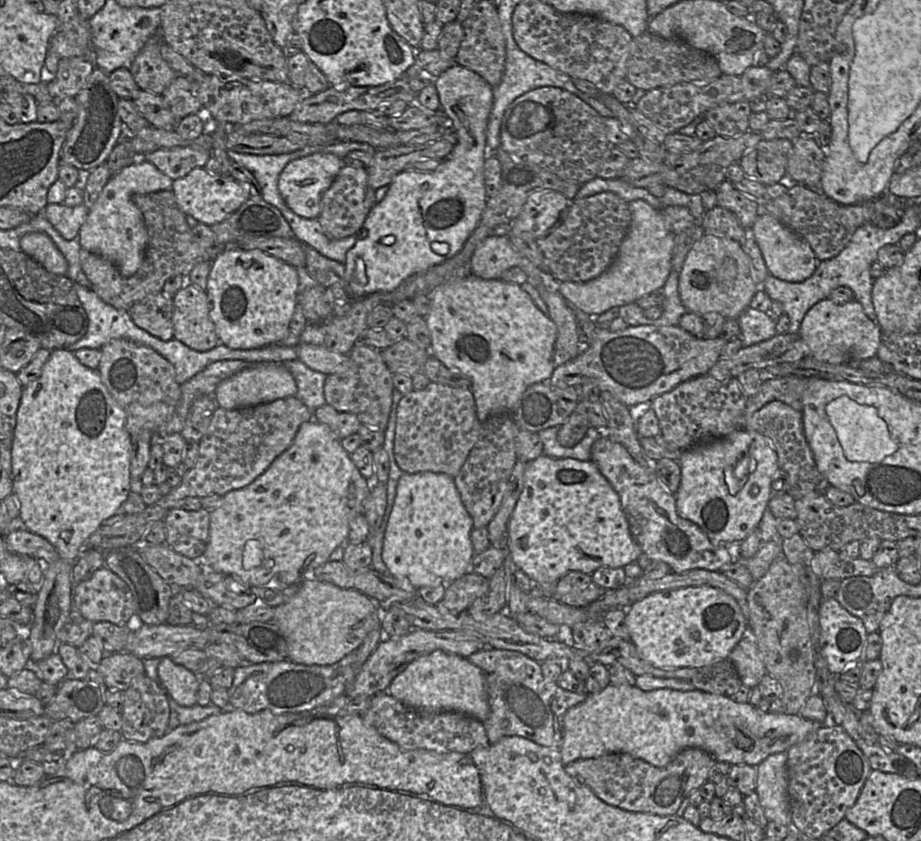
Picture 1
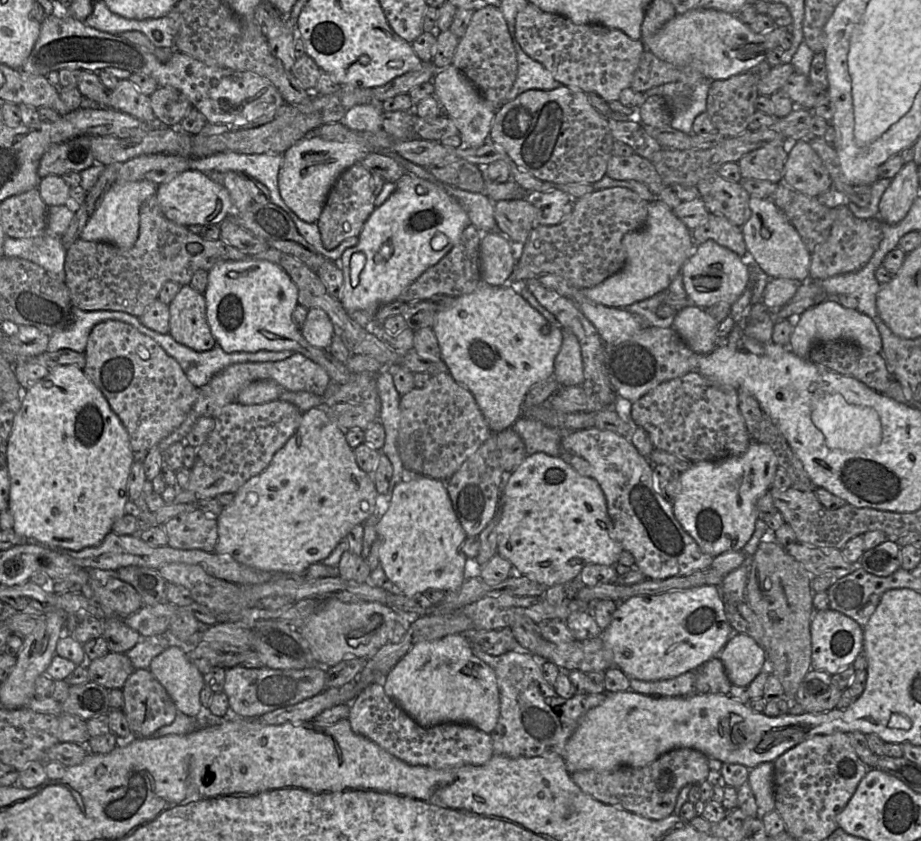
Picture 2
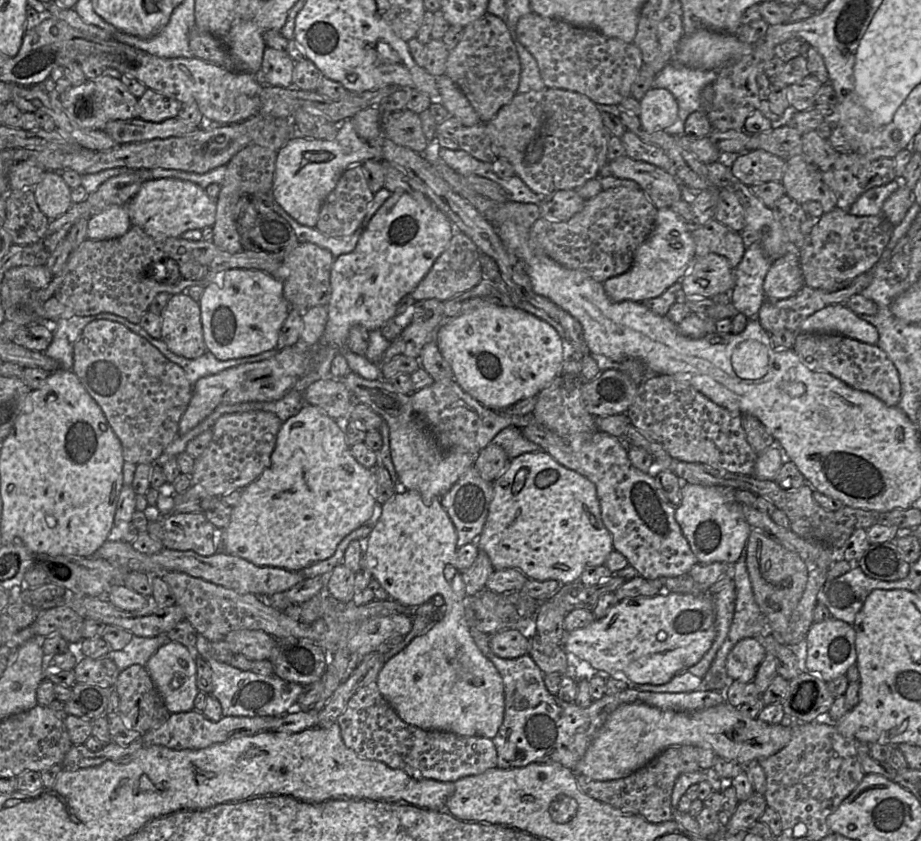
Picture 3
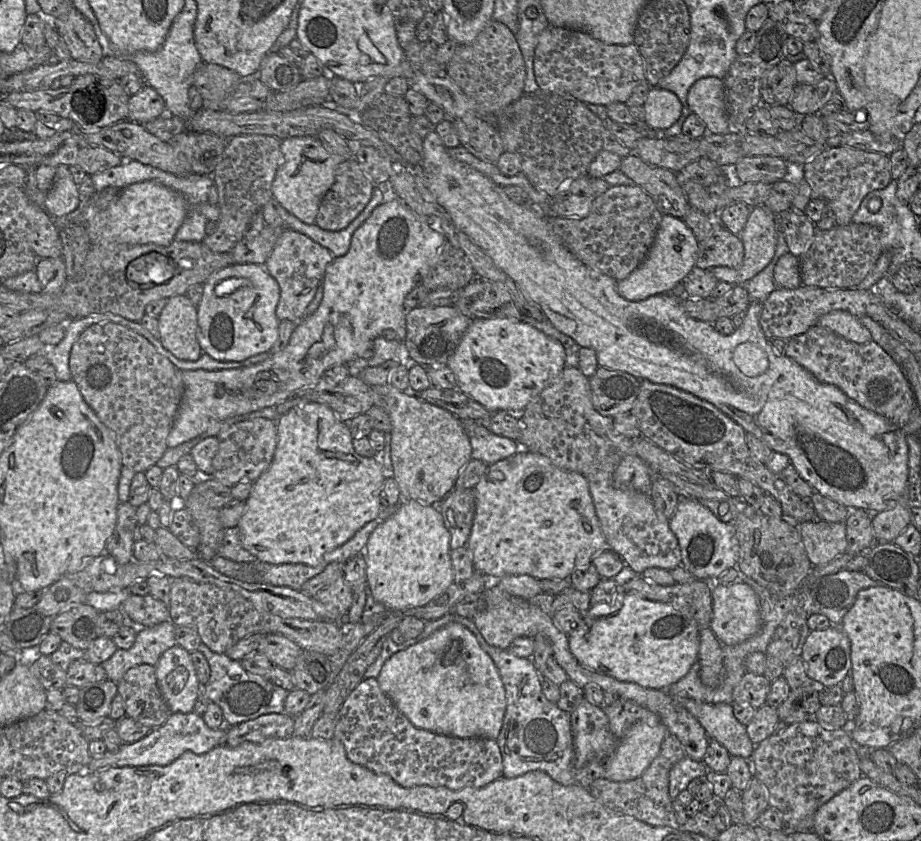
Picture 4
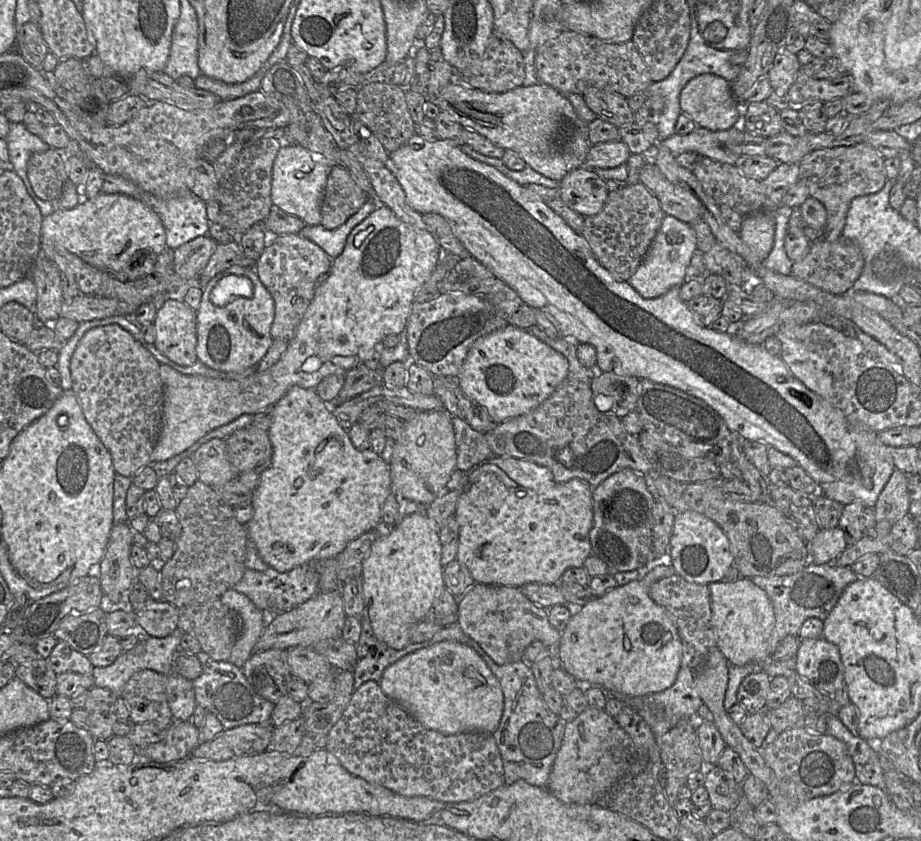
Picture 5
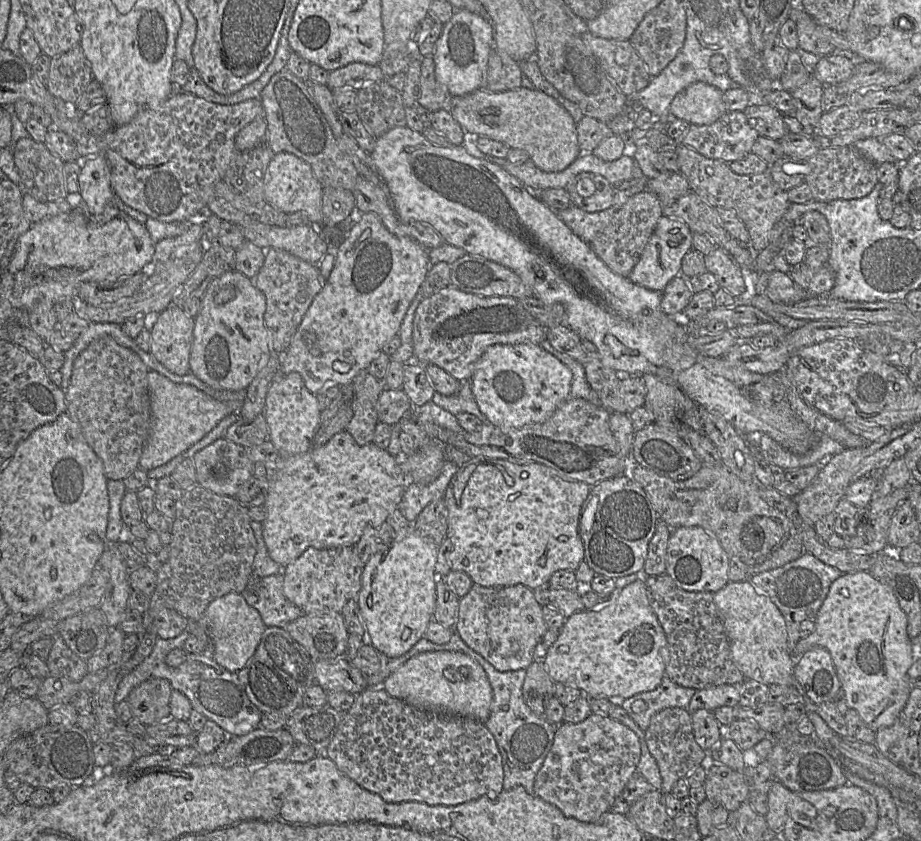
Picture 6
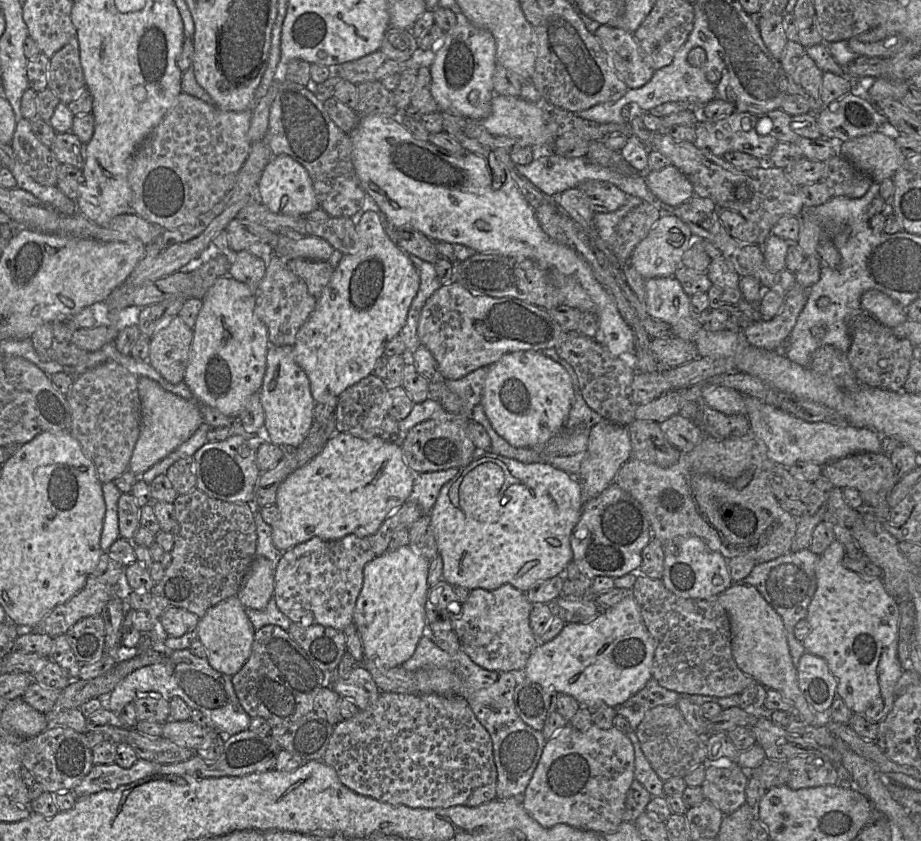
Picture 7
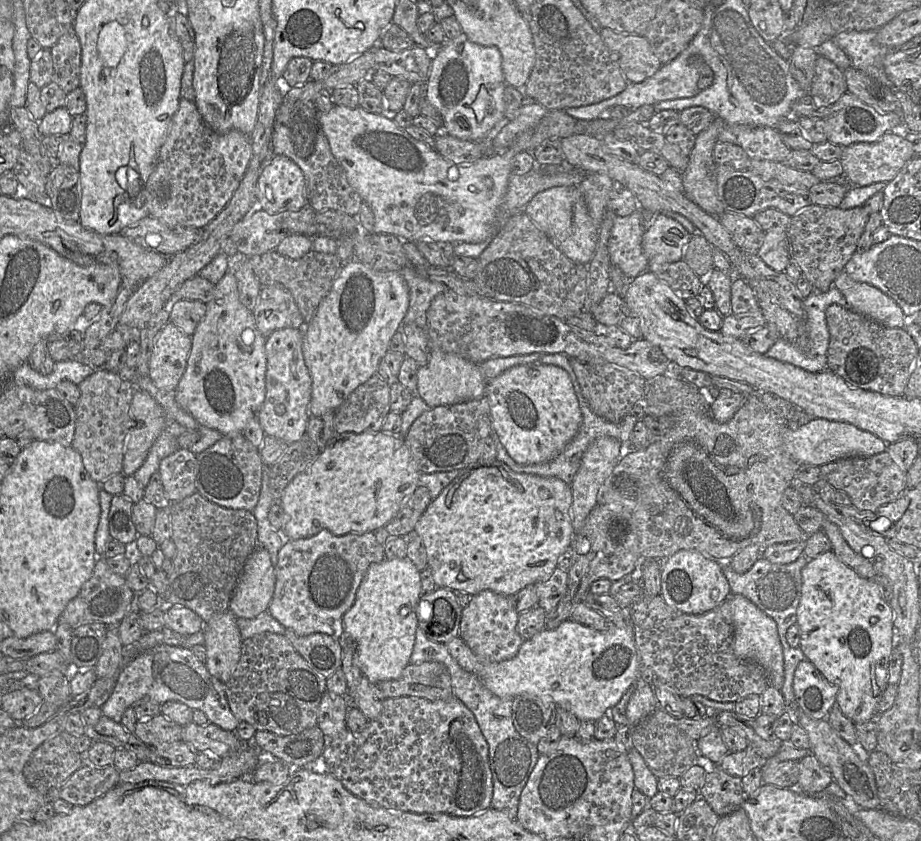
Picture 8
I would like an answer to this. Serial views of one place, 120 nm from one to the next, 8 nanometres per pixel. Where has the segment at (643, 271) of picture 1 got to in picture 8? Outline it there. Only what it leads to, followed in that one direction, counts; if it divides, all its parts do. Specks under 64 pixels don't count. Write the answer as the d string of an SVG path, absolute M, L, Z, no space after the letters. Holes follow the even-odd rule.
M659 213L646 229L642 246L652 261L677 262L682 259L691 236L675 219Z

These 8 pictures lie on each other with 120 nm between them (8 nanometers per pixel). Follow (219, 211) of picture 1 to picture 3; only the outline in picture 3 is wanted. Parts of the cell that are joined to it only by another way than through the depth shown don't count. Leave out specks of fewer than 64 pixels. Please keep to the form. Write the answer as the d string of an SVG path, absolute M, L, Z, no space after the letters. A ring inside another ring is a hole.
M178 178L145 181L137 194L126 204L132 225L140 227L156 239L180 237L191 229L213 226L216 221L217 198L211 198L198 184Z

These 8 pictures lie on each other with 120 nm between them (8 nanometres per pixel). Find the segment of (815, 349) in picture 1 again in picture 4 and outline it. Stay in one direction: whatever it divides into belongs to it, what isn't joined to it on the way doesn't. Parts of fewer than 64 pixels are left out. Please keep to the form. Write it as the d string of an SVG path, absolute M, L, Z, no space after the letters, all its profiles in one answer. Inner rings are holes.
M831 311L821 316L817 324L850 342L864 344L872 340L871 332L860 323L859 317L848 311Z

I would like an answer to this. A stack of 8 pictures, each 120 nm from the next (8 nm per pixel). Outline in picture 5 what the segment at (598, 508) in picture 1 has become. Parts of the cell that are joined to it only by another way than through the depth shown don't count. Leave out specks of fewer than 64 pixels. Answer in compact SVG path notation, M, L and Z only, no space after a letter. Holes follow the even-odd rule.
M493 456L473 466L464 474L463 490L454 513L459 525L459 546L456 559L468 568L475 583L510 587L521 587L528 583L556 584L567 568L583 568L585 559L591 555L589 533L593 525L592 491L593 487L585 480L574 478L568 482L559 483L554 480L551 471L544 466L515 457Z

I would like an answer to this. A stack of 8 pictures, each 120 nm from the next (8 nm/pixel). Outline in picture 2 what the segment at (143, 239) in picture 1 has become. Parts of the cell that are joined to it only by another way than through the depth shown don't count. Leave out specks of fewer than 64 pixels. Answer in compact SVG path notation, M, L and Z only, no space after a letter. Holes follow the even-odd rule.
M150 180L114 183L101 204L89 217L80 238L87 241L108 242L123 249L133 247L139 235L139 212L142 202L154 195L158 185Z

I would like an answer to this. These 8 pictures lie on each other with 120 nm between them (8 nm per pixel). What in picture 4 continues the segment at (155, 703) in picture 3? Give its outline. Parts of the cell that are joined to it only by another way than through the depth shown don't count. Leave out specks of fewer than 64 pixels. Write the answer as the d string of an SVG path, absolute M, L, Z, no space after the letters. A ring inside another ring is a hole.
M142 664L128 670L117 683L125 715L151 730L173 714L157 685L155 666Z

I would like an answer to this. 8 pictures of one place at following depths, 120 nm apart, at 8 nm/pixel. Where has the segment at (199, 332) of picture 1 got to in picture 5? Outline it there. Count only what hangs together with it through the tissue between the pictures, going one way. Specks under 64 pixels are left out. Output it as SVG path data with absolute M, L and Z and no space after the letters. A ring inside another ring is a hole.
M168 297L158 308L153 321L156 348L171 361L191 366L196 355L196 311L181 297Z

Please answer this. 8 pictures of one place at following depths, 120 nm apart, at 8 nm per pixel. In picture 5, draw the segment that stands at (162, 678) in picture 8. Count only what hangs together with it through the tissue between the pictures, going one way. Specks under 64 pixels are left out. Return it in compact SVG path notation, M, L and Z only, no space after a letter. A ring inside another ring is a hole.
M176 629L165 638L142 637L138 643L128 652L123 652L115 661L106 667L94 667L92 678L94 686L109 689L117 697L120 697L128 680L142 670L153 670L163 675L174 672L174 659L180 652L180 641L184 632ZM205 652L196 654L201 663L202 673L193 680L197 705L214 714L224 730L245 724L268 724L271 722L275 704L258 695L242 672L242 668L229 661L214 661Z

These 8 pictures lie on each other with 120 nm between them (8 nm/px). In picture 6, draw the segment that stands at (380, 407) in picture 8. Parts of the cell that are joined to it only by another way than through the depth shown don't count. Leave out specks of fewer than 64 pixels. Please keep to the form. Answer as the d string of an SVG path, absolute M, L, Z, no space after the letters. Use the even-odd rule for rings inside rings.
M369 372L360 373L352 382L354 397L350 403L353 417L346 427L359 445L373 442L376 425L378 424L377 402L384 390L383 381L378 380Z

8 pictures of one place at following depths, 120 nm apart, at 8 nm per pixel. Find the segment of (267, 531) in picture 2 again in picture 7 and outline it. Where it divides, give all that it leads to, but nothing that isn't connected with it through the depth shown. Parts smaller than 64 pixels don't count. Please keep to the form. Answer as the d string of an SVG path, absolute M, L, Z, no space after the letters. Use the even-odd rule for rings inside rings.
M270 345L267 353L267 369L260 390L264 410L265 438L285 449L299 447L308 434L313 422L316 405L310 381L305 371L295 362L292 347ZM335 433L319 455L295 470L280 484L275 503L278 518L271 525L273 544L283 553L313 537L326 541L338 540L349 534L369 537L378 531L391 513L408 500L414 477L397 443L387 442L381 436L362 439L350 433Z

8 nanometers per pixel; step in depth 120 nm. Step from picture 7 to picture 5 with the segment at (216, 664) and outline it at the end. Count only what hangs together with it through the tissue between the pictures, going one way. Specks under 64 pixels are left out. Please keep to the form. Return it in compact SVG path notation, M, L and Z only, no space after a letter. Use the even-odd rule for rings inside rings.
M233 589L226 591L220 600L238 616L239 631L228 661L242 668L254 652L268 618L246 595Z

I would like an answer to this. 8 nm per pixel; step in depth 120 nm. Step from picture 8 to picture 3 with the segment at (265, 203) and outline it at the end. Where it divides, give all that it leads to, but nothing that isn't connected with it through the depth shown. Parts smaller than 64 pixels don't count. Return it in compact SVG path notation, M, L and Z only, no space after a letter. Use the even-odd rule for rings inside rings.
M351 118L342 122L342 128L333 140L293 138L277 154L273 181L275 200L300 224L316 227L322 204L344 172L370 159L383 160L381 149L358 136Z

